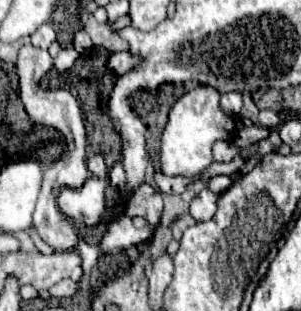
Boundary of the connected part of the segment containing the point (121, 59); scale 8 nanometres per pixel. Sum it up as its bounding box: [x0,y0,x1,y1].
[107,51,139,75]

